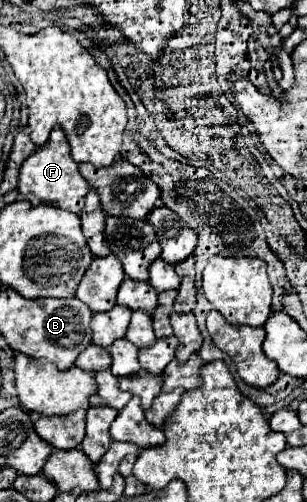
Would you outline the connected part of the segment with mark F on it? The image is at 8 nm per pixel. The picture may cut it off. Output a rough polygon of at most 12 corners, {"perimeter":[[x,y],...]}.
{"perimeter":[[62,128],[22,162],[18,192],[80,214],[90,186]]}

